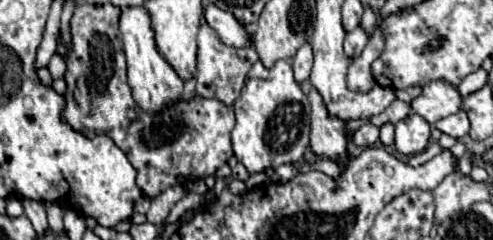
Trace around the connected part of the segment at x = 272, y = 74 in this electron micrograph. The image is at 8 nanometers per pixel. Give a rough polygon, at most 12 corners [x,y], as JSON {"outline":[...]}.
{"outline":[[256,62],[234,102],[250,174],[298,164],[310,102],[290,62]]}

